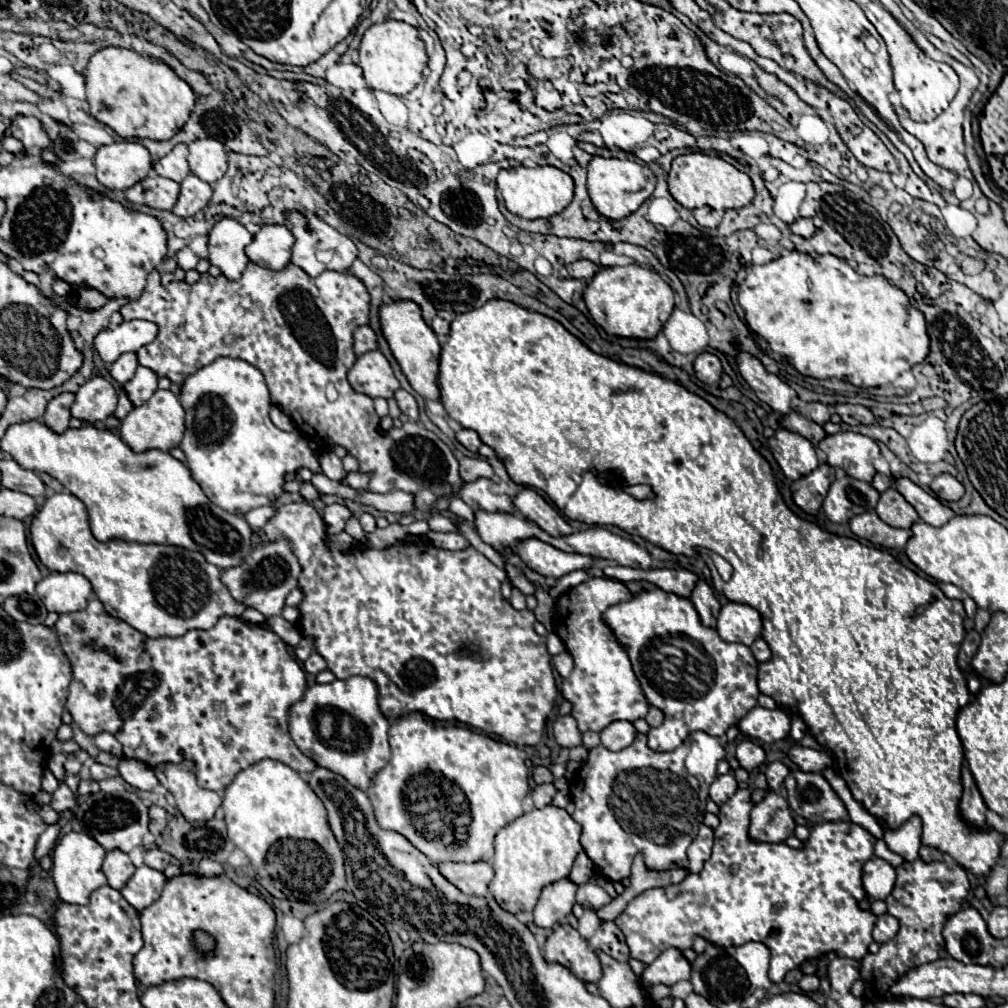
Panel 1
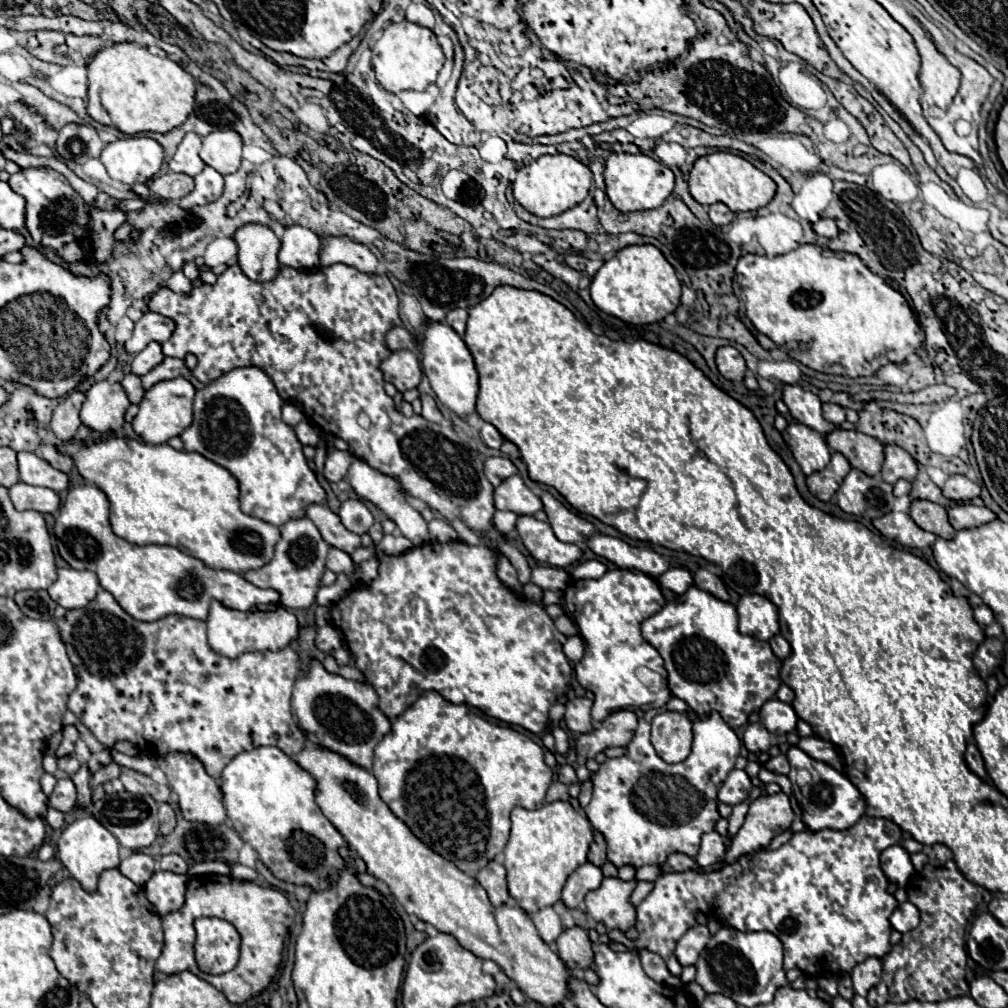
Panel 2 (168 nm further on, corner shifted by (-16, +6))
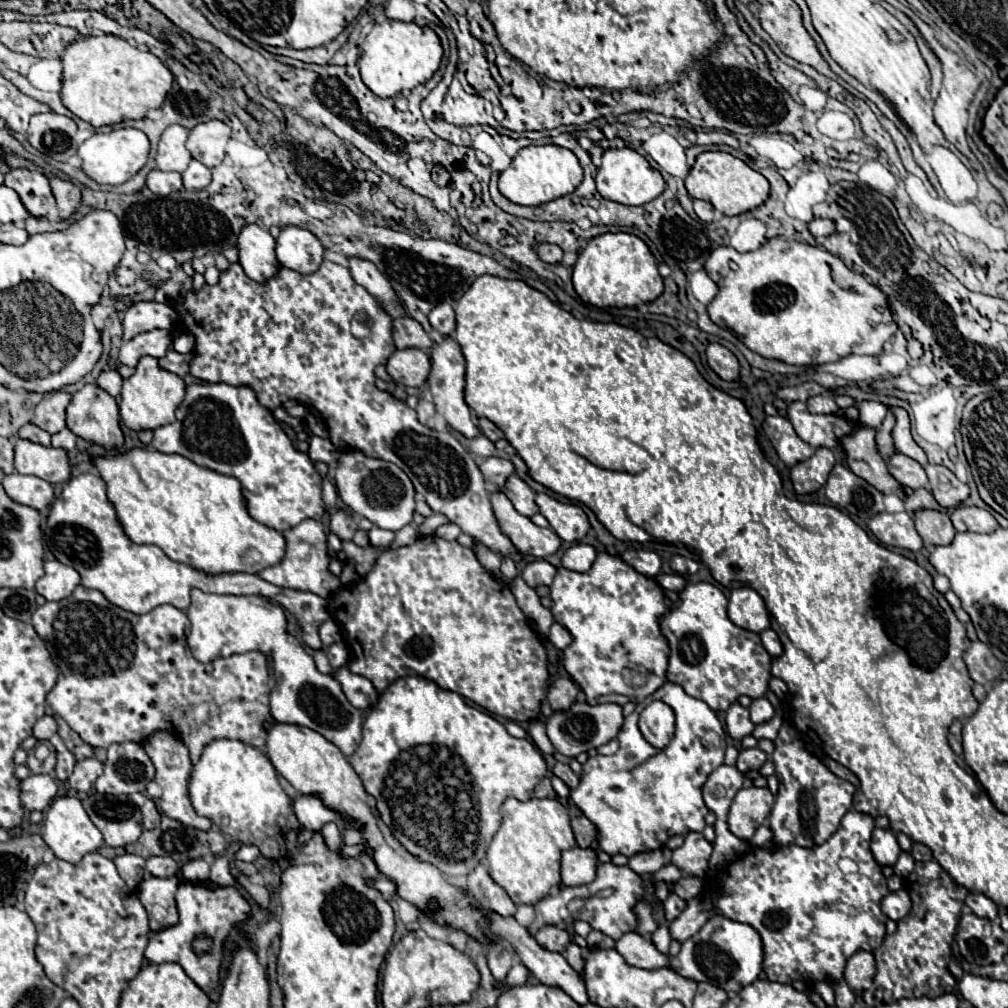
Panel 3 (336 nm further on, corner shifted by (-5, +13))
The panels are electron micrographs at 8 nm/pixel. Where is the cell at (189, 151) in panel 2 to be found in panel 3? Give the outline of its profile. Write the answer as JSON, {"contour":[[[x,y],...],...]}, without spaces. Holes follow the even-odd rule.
{"contour":[[[171,125],[165,129],[165,133],[161,135],[159,141],[159,149],[157,149],[157,167],[161,171],[185,171],[187,165],[191,163],[191,153],[187,151],[185,143],[187,143],[187,135],[189,131],[181,125]]]}

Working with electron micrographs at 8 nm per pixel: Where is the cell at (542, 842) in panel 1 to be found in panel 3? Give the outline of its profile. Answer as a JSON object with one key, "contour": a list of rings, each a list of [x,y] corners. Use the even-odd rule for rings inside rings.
{"contour":[[[509,797],[501,805],[501,815],[503,823],[487,849],[489,875],[507,891],[515,905],[535,905],[549,895],[551,887],[561,883],[561,851],[577,845],[569,823],[569,813],[557,799],[533,797],[529,801],[517,801]]]}

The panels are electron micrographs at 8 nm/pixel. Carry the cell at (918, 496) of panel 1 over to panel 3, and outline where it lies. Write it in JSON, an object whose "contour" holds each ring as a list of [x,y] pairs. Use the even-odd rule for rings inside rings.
{"contour":[[[959,505],[949,513],[951,523],[957,531],[973,531],[973,533],[991,533],[997,527],[995,517],[979,507],[965,507]]]}

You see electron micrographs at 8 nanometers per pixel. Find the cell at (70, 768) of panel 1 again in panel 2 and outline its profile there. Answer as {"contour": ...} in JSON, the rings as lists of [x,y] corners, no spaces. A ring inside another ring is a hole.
{"contour":[[[68,754],[68,756],[58,758],[58,768],[60,768],[60,770],[64,770],[68,776],[72,776],[72,774],[76,774],[76,772],[78,772],[80,762],[76,760],[76,756],[74,756],[74,754]]]}

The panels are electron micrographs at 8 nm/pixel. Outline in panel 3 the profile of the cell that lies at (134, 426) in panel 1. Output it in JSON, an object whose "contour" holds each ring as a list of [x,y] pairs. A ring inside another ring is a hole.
{"contour":[[[143,357],[135,369],[135,373],[123,381],[121,391],[121,421],[127,429],[139,433],[145,429],[157,429],[161,425],[175,421],[175,409],[181,405],[185,397],[185,381],[169,371],[163,371],[157,365],[155,357]]]}

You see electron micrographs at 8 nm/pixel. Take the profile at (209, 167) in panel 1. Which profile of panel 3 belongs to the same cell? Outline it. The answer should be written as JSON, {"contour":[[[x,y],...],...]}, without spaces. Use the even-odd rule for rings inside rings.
{"contour":[[[213,119],[207,123],[199,123],[189,131],[187,149],[191,151],[193,159],[201,161],[211,169],[223,161],[229,137],[231,137],[231,127],[225,125],[223,121]]]}

